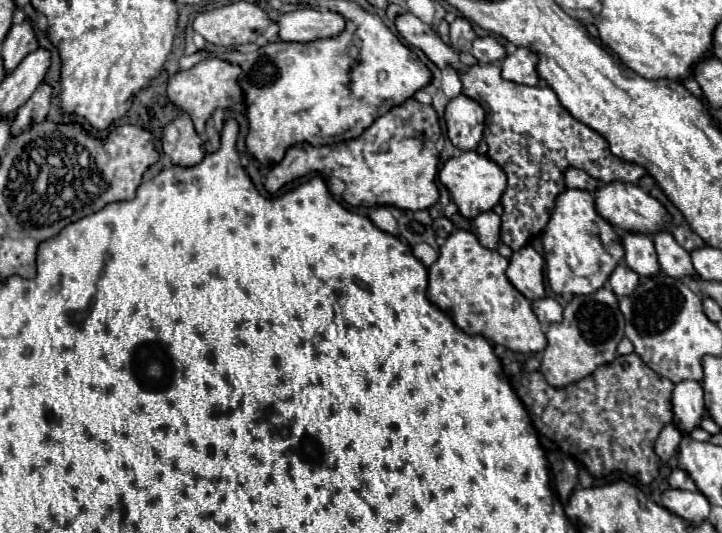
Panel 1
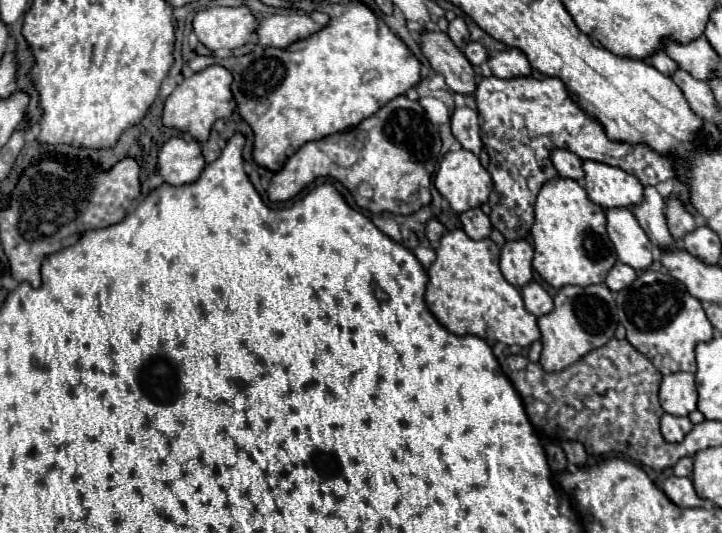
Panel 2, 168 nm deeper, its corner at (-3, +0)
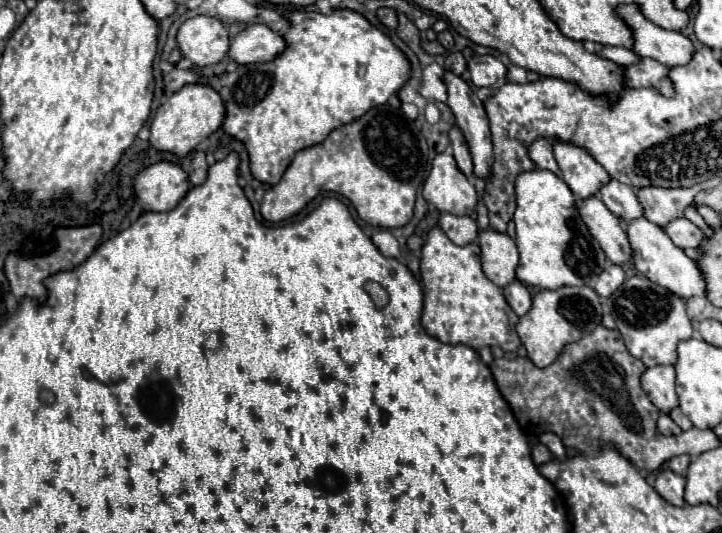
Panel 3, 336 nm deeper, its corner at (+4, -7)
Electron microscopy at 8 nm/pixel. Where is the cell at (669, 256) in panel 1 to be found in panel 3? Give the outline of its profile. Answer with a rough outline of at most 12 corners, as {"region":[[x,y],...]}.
{"region":[[611,180],[603,204],[621,222],[645,216],[631,186]]}

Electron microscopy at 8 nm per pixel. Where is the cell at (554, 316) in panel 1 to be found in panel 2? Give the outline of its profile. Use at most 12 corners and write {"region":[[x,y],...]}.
{"region":[[530,281],[522,287],[524,307],[536,317],[552,311],[552,297]]}

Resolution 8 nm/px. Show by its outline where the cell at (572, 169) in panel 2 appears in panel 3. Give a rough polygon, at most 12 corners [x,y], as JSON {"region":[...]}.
{"region":[[545,138],[529,146],[537,168],[561,176],[553,144]]}

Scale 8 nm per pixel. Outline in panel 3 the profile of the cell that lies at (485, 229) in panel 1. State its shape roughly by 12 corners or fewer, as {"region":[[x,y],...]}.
{"region":[[441,214],[439,228],[457,246],[477,240],[477,222],[469,216]]}

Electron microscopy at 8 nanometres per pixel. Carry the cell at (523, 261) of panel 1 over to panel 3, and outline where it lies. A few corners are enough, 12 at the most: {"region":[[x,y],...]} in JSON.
{"region":[[479,230],[485,276],[511,284],[519,250],[507,234]]}

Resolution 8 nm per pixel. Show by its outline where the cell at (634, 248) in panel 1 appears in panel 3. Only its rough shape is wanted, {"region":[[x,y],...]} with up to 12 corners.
{"region":[[597,196],[577,202],[589,232],[613,264],[631,260],[629,236]]}

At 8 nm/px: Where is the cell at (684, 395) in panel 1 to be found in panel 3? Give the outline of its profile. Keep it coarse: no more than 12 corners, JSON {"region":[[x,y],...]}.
{"region":[[653,366],[641,376],[649,400],[669,414],[677,408],[675,368]]}

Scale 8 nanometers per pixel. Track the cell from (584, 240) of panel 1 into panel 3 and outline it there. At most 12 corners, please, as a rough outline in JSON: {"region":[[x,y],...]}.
{"region":[[549,170],[517,176],[517,280],[593,286],[605,252]]}

